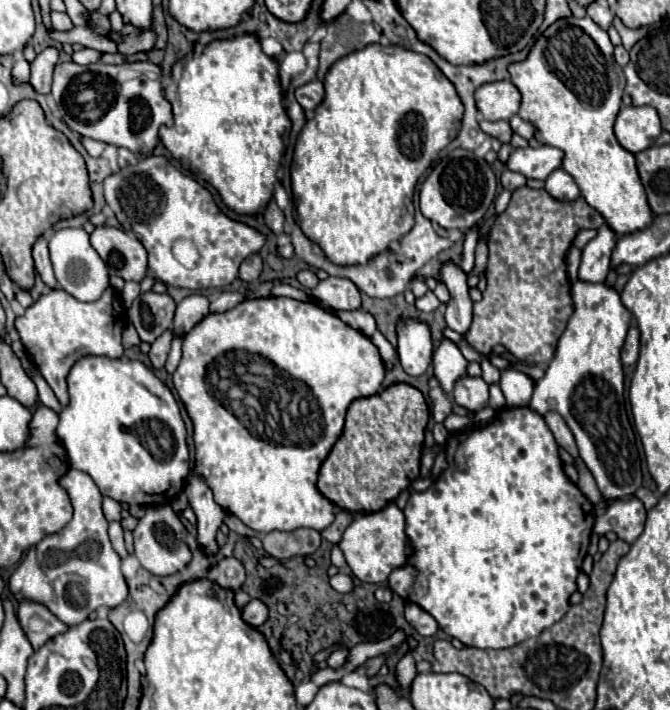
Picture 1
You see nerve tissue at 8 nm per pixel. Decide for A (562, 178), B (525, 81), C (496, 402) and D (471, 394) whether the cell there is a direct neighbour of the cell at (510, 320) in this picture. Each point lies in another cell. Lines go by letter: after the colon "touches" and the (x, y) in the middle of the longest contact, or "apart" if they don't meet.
A: touches (557, 198)
B: touches (593, 208)
C: apart
D: apart

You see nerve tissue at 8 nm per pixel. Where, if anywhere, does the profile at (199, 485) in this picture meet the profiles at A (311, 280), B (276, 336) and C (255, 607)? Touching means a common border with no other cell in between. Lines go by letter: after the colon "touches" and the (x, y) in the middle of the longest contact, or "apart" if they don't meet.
A: apart
B: touches (210, 490)
C: apart

